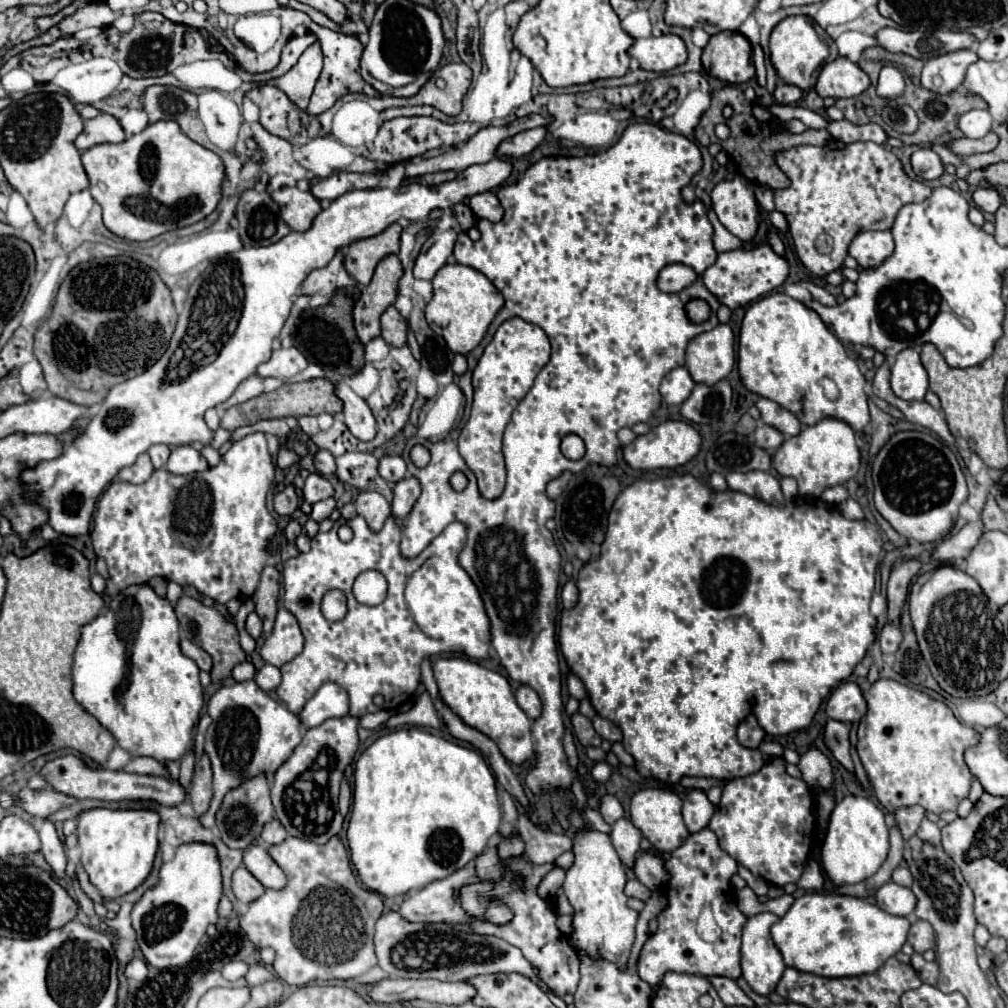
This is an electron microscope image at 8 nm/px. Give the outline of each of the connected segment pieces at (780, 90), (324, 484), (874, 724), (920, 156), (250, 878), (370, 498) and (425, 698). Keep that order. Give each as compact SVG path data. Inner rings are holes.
M778 83L776 91L774 91L774 99L782 105L790 105L790 103L796 103L802 99L802 89L796 87L796 85L788 85L788 83Z
M310 473L308 479L306 479L302 495L304 495L304 501L312 505L312 503L318 503L322 499L332 497L334 495L334 487L332 487L332 483L324 475Z
M878 679L864 693L864 697L868 701L868 711L858 727L856 751L860 755L860 761L866 769L866 775L874 787L880 805L888 811L894 811L896 807L910 807L910 805L920 805L934 813L954 811L958 803L964 797L968 797L970 791L972 775L964 761L964 751L978 743L980 733L960 723L942 701L934 701L926 693L892 679Z
M930 147L916 149L910 157L910 165L920 179L938 179L944 173L944 165L940 157Z
M238 867L232 875L232 891L238 901L252 903L264 893L264 885L246 867Z
M362 491L356 499L356 511L366 519L368 527L378 533L384 527L384 521L390 517L390 503L374 491Z
M424 691L422 695L416 697L416 703L410 711L398 713L390 717L390 723L386 721L388 727L398 727L398 725L422 725L422 727L440 727L438 713L434 711L430 695Z

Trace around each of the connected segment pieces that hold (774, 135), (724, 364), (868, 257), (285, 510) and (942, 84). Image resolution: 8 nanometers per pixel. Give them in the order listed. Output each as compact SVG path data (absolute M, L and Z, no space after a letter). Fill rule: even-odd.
M726 85L726 87L722 87L722 89L712 93L712 105L702 115L698 127L694 129L694 135L696 135L698 143L704 145L704 147L712 145L712 143L720 143L724 147L724 151L738 163L736 167L738 167L740 175L744 175L752 183L766 185L770 189L786 189L790 185L790 179L774 163L774 151L776 149L790 149L790 147L798 147L798 145L826 145L830 141L830 133L826 129L806 129L804 133L794 135L794 133L790 133L786 129L778 131L770 121L758 121L754 117L754 113L752 113L752 103L734 85ZM724 105L732 105L734 107L734 115L730 119L724 119L724 115L722 115ZM718 123L728 123L728 127L732 131L726 141L720 141L714 135L714 127Z
M728 325L690 339L686 347L686 367L696 383L716 383L728 377L734 365L734 333Z
M862 231L858 233L848 253L858 261L860 267L878 267L894 251L894 241L890 231Z
M294 484L288 485L284 491L274 495L274 511L278 515L292 515L298 509L298 495Z
M974 49L952 51L934 59L928 59L922 69L922 87L934 93L950 93L960 87L968 65L976 63L978 55Z

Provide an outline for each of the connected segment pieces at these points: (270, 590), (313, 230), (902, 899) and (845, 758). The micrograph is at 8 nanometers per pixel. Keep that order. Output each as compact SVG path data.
M268 565L262 571L260 585L254 593L254 603L256 603L256 613L264 623L264 635L270 635L276 619L276 609L278 609L278 593L280 593L280 573L276 567Z
M492 159L484 165L472 165L458 173L458 177L450 183L442 183L438 187L428 187L420 183L406 183L398 189L368 189L368 191L350 191L332 201L330 207L322 209L312 227L308 231L290 231L278 243L268 247L248 247L236 253L230 253L216 263L210 263L206 271L192 283L184 311L178 317L176 331L170 339L170 345L162 359L154 363L142 375L136 375L124 383L114 385L106 399L102 401L100 411L90 419L88 427L62 451L60 457L52 461L40 461L36 467L28 467L20 473L22 497L28 503L40 505L48 513L48 523L56 533L64 535L86 535L90 527L90 519L94 513L94 505L100 493L110 485L110 481L118 475L120 469L132 465L140 453L146 453L148 447L156 443L164 445L190 445L200 441L204 445L210 443L212 431L206 429L204 411L216 407L226 401L236 387L250 377L260 363L270 359L272 341L280 335L284 321L292 309L292 297L296 297L302 281L316 267L326 267L338 249L350 245L352 241L366 239L382 233L388 225L406 217L410 221L428 219L432 209L446 209L466 197L476 193L490 191L500 187L512 171L508 159Z
M888 881L876 891L876 905L890 915L908 917L916 907L916 895L894 881Z
M830 719L824 729L824 741L830 747L832 755L848 769L854 771L852 759L850 759L850 741L848 741L848 727L840 721Z

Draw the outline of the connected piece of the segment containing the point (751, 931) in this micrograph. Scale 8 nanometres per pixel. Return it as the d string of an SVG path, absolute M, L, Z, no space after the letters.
M758 913L748 917L744 929L742 929L742 977L746 979L746 983L758 993L758 995L770 995L776 989L778 979L782 977L782 971L786 969L784 959L778 951L778 947L772 941L770 935L770 927L778 921L778 917L774 913Z

